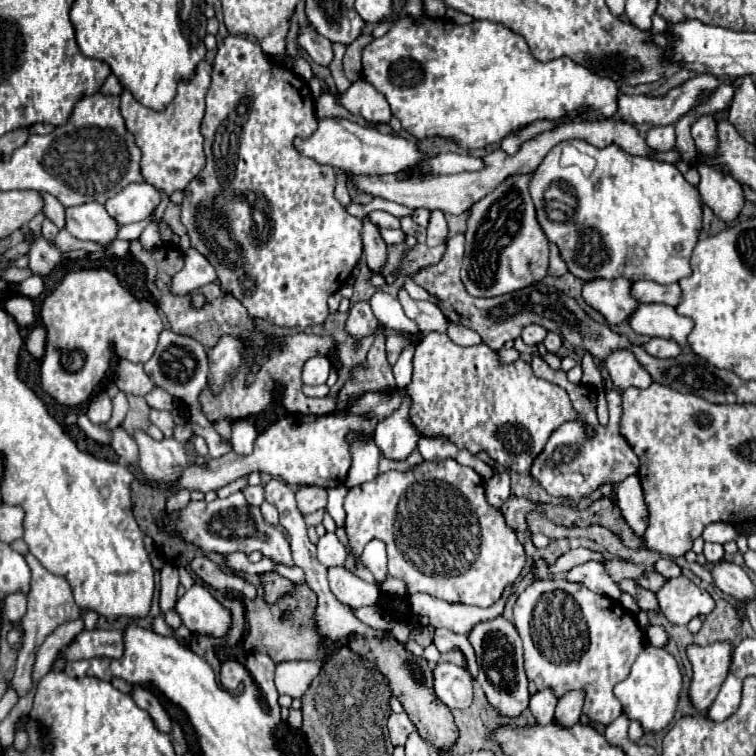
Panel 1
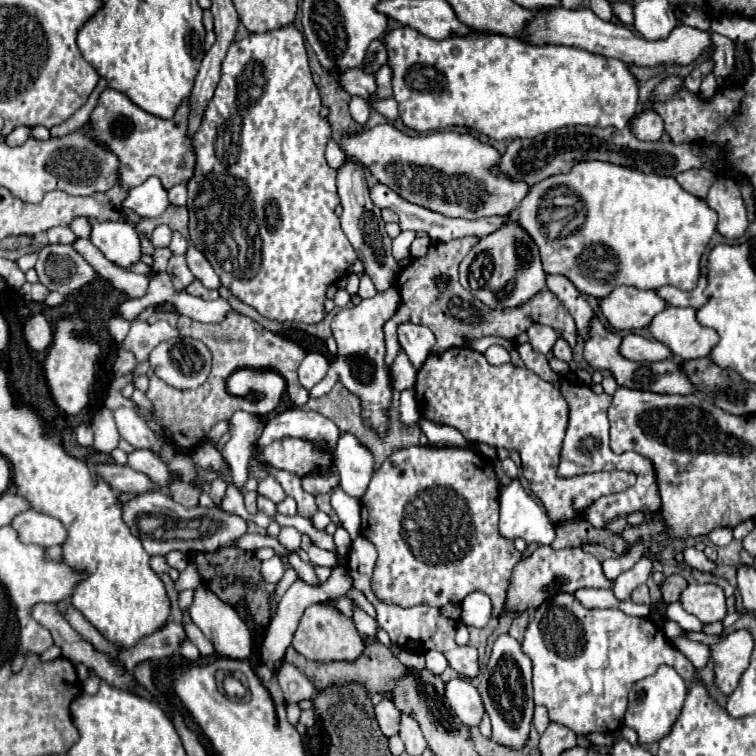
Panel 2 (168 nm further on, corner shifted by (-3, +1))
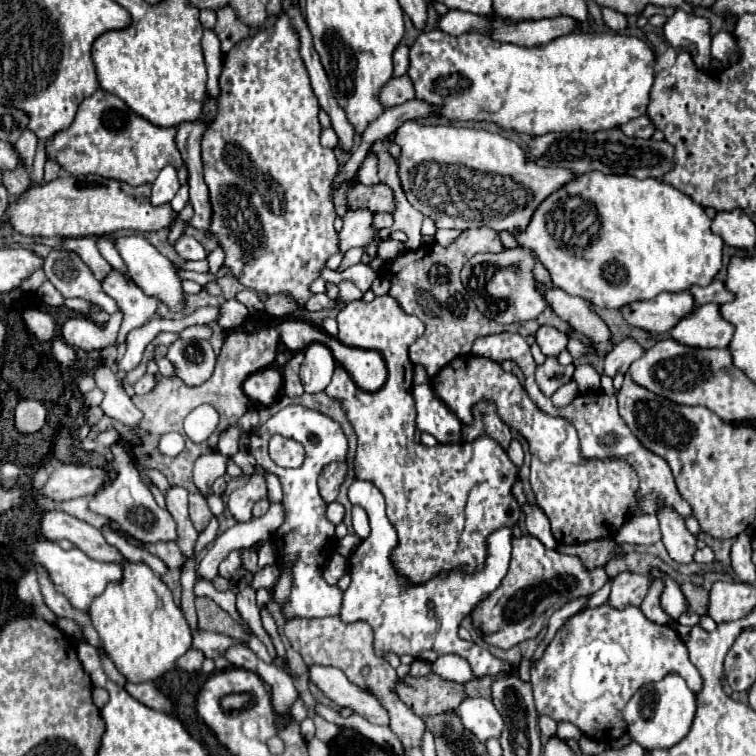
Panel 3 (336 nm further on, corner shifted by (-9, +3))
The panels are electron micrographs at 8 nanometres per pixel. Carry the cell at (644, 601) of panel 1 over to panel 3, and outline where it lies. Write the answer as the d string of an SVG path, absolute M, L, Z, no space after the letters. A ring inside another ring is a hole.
M622 572L612 580L608 604L622 610L626 606L640 606L648 590L648 578L632 572Z

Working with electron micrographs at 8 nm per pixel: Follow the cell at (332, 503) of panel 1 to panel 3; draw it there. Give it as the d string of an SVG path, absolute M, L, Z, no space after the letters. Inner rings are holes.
M354 506L352 508L352 526L354 532L364 540L370 534L370 524L368 524L368 514L366 510L362 510L362 506Z

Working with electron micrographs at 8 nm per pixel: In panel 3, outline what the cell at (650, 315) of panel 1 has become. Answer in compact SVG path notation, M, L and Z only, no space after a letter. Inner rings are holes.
M704 304L680 320L670 330L670 336L686 346L726 348L734 336L734 326L722 318L720 304Z

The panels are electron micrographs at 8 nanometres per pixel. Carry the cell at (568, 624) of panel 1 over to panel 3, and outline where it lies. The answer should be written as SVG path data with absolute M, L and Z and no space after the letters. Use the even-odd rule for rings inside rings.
M608 604L592 610L584 610L574 614L548 644L542 660L532 668L532 688L534 702L538 714L546 714L556 722L572 722L578 726L584 736L610 744L626 734L626 724L622 720L622 710L626 702L634 696L634 692L650 682L658 682L668 674L678 674L686 680L688 688L698 694L702 690L702 676L696 666L688 658L688 650L684 640L674 630L674 626L660 626L650 622L640 608L628 606L624 610L616 610Z

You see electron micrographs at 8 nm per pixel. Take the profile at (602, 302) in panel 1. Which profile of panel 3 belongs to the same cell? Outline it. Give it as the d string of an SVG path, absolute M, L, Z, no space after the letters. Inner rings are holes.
M662 292L652 300L632 302L622 308L622 316L628 324L642 328L652 334L668 334L690 310L696 310L694 298L690 292Z

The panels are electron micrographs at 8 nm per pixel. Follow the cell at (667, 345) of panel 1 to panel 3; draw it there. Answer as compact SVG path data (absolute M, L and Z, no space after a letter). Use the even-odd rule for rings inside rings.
M626 338L620 344L616 344L612 348L612 352L606 354L606 358L604 358L604 372L602 374L610 376L610 378L614 378L616 374L624 374L624 372L628 372L630 364L634 360L638 360L642 354L644 354L642 346L638 346L632 338Z

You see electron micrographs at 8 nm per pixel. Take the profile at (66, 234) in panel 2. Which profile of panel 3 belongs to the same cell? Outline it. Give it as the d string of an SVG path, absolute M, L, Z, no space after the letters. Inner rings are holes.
M92 236L68 238L68 240L64 240L64 246L66 246L66 250L76 252L82 258L82 262L92 270L92 274L94 274L96 280L102 282L102 278L106 278L106 274L110 274L112 266L100 256L96 240Z

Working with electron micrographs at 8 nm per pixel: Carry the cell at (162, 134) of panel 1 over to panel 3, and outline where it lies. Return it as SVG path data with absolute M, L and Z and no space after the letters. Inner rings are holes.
M96 90L80 104L72 126L46 140L44 148L46 158L58 162L72 176L98 174L140 186L144 182L154 182L164 166L172 164L174 168L180 168L184 164L174 144L174 136L176 128L154 126L136 116L118 96Z

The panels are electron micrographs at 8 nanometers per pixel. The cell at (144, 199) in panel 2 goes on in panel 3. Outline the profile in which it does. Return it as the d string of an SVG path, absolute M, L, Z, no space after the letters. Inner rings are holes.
M164 166L160 170L160 176L154 180L152 184L152 204L160 206L166 204L174 198L174 194L178 192L180 182L178 182L178 174L174 166Z

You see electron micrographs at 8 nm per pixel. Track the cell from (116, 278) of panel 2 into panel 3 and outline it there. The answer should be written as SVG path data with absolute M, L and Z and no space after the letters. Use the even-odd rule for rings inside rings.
M112 270L106 280L102 282L102 290L112 296L118 304L118 308L122 310L124 314L124 320L122 320L122 326L120 326L120 332L118 332L118 340L116 340L116 346L120 342L124 342L126 334L136 328L136 326L142 326L144 322L148 322L154 314L156 314L156 308L158 308L158 300L156 298L150 298L146 296L136 284L128 282L120 272Z

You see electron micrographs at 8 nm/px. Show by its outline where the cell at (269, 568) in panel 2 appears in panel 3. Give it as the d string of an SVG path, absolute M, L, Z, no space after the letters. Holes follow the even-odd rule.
M276 564L274 566L266 566L264 570L254 574L252 588L268 588L268 590L272 590L276 578L278 578L278 566Z

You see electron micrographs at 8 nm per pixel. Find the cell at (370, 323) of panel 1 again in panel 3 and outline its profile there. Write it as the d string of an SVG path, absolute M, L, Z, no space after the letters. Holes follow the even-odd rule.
M386 294L386 296L376 296L372 302L364 302L364 300L350 302L340 310L336 320L338 323L337 338L340 342L348 346L376 350L384 356L384 360L386 360L386 364L388 364L388 380L386 380L386 384L384 384L380 390L376 390L376 392L360 390L360 388L354 384L354 380L348 376L348 372L346 372L344 368L336 368L336 370L334 370L332 382L328 384L328 388L326 388L324 392L328 394L330 398L334 398L334 400L338 400L338 402L342 404L342 408L344 408L348 420L350 420L350 424L352 424L356 436L358 436L358 450L356 450L356 458L354 458L354 472L356 472L356 478L372 482L372 484L384 494L384 498L386 498L386 514L388 514L390 522L394 524L394 528L396 528L396 532L398 532L398 546L396 546L396 550L394 550L394 554L392 554L392 562L396 564L396 568L398 568L404 576L408 576L412 582L418 582L418 584L428 582L428 580L434 578L436 574L440 574L440 572L450 572L450 570L454 570L454 568L462 568L462 570L466 570L466 572L480 570L482 564L484 564L484 558L486 558L486 536L488 536L490 532L498 530L498 528L504 528L504 526L510 526L510 524L514 526L514 524L518 522L518 518L520 518L520 506L518 506L518 500L516 500L514 494L512 494L512 486L514 486L514 482L520 478L518 466L514 466L514 462L510 462L506 450L504 450L494 438L490 438L490 436L480 436L480 438L476 438L474 442L466 442L466 444L436 444L434 448L428 448L428 446L424 446L424 444L414 442L416 431L416 408L414 396L412 396L412 388L414 388L414 382L412 382L412 380L414 380L414 364L412 364L410 358L408 358L408 346L410 346L418 336L424 334L424 324L422 324L416 316L406 314L406 312L400 308L400 304L398 304L392 296L388 296L388 294Z

